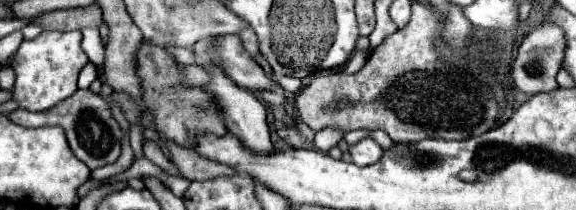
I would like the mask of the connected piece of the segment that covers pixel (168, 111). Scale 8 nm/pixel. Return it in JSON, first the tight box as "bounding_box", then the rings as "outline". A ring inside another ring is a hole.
{"bounding_box":[138,41,226,147],"outline":[[[144,41],[138,51],[138,75],[144,87],[144,107],[154,113],[156,131],[160,131],[170,141],[182,147],[190,147],[194,143],[194,133],[214,133],[214,135],[226,133],[226,127],[222,125],[222,117],[214,101],[210,101],[210,97],[206,97],[206,93],[202,93],[200,87],[182,89],[180,67],[170,57],[168,49]]]}

